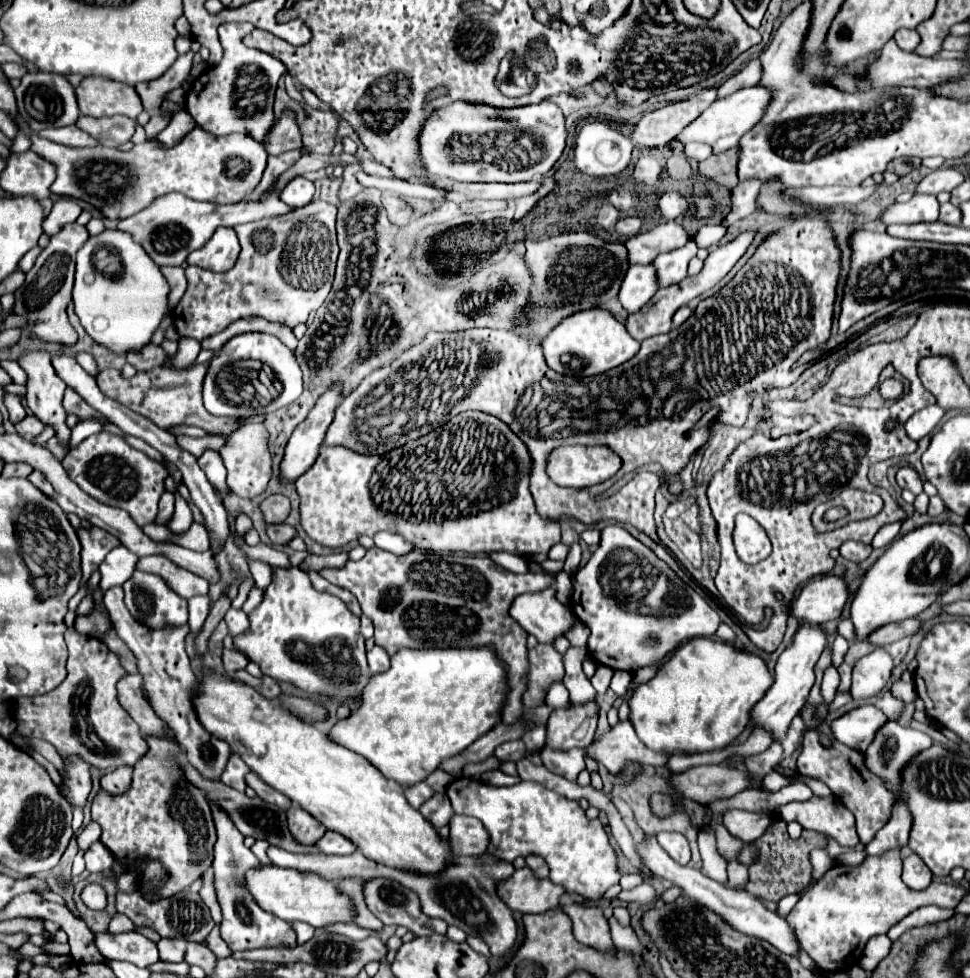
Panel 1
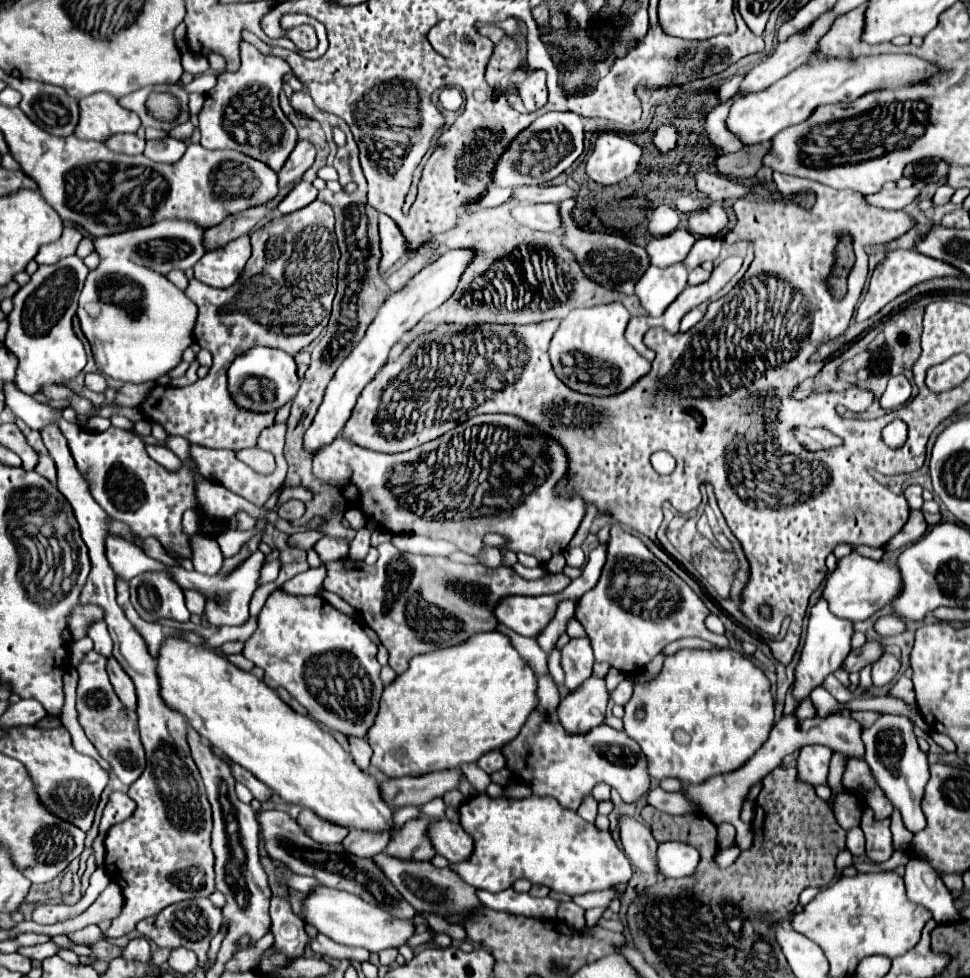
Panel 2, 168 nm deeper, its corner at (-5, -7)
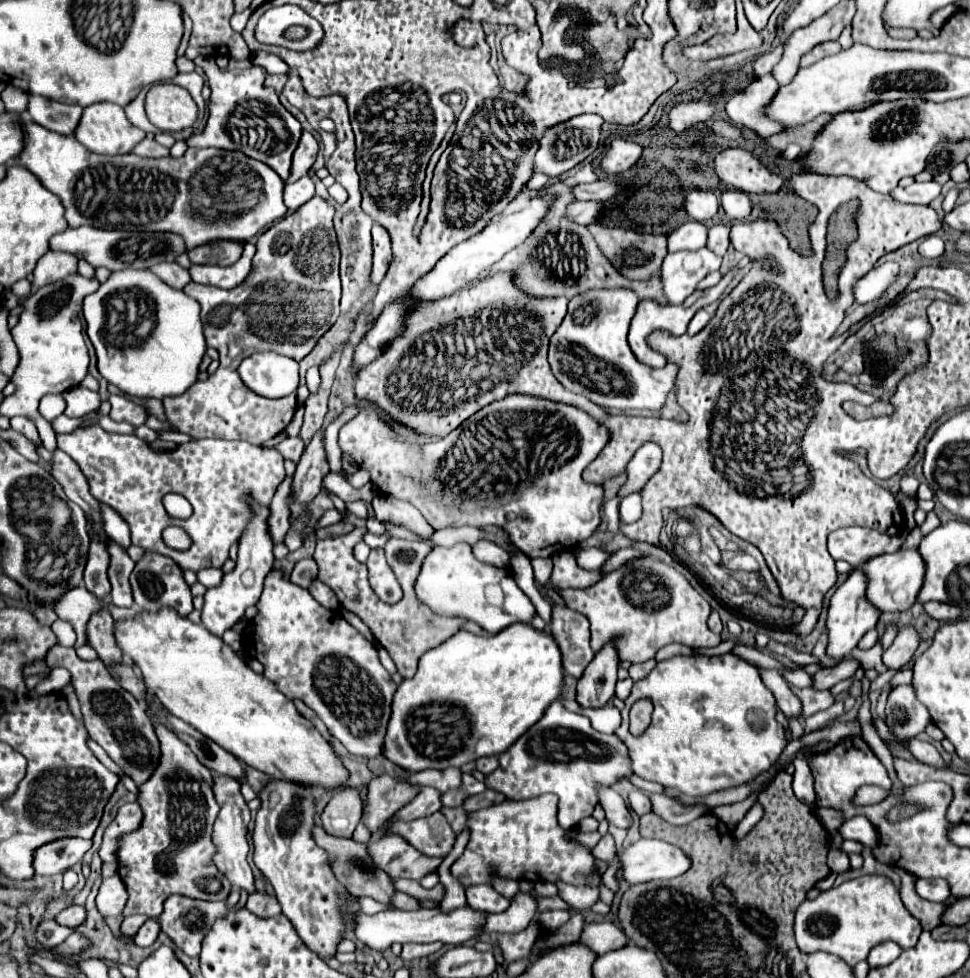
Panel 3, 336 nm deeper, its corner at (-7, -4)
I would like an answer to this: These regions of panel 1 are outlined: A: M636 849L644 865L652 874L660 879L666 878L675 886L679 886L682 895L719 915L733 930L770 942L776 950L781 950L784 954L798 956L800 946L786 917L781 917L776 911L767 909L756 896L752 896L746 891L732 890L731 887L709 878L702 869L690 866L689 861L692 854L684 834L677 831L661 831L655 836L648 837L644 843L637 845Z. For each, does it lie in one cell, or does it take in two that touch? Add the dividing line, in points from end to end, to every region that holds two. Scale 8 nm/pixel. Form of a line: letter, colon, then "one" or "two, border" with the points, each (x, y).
A: two, border (655, 836), (656, 842), (673, 859), (681, 864), (689, 864)

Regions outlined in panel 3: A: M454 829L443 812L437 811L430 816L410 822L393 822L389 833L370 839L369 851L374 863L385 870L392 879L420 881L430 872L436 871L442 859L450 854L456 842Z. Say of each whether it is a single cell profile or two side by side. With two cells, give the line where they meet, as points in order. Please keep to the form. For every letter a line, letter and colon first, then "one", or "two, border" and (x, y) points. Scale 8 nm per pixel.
A: two, border (389, 833), (398, 833), (423, 853), (442, 858)

